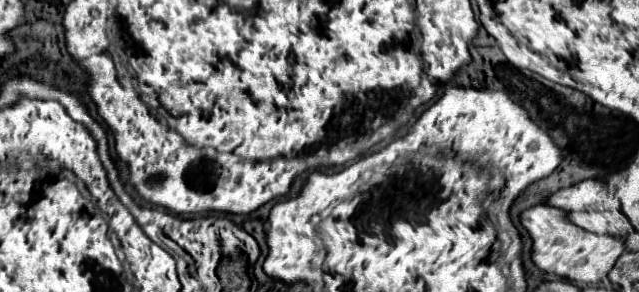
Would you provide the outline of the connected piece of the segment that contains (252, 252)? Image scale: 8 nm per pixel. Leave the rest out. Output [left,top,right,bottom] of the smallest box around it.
[243,233,259,265]

